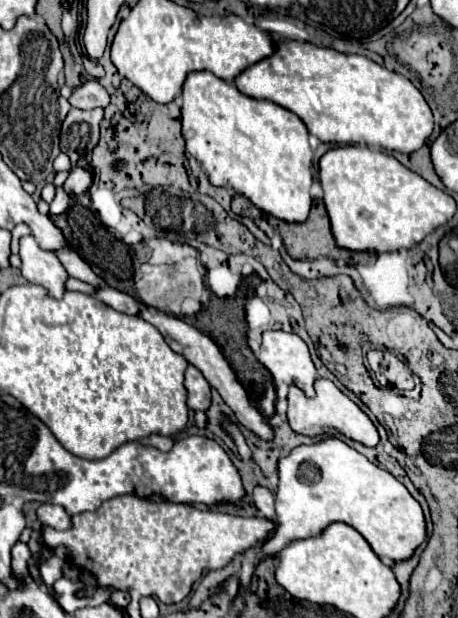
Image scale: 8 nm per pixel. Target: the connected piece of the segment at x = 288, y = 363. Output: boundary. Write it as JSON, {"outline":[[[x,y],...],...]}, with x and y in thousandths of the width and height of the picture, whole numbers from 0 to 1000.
{"outline":[[[585,534],[572,540],[572,560],[568,560],[568,573],[563,583],[590,599],[590,605],[598,608],[603,618],[620,618],[603,625],[605,642],[624,646],[633,621],[655,625],[655,631],[664,631],[672,641],[686,638],[686,615],[690,615],[690,595],[681,589],[677,570],[668,553],[642,540],[642,537],[616,537],[616,534]]]}

